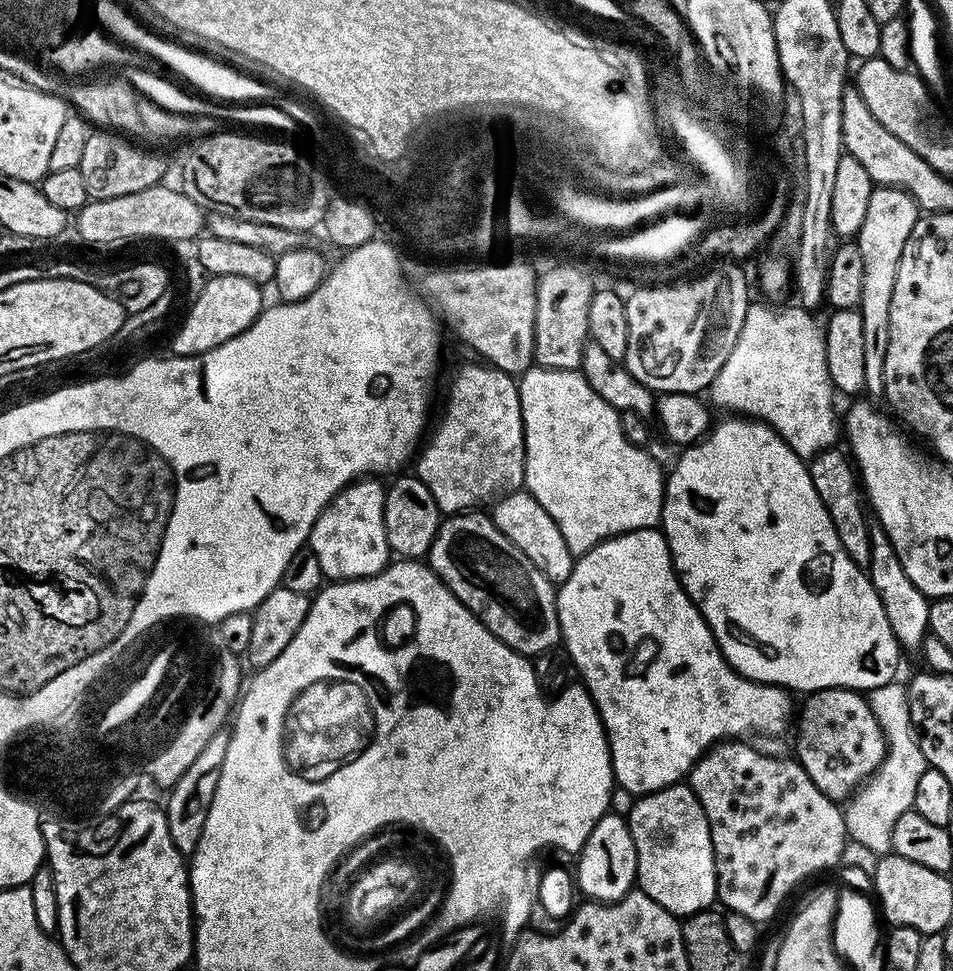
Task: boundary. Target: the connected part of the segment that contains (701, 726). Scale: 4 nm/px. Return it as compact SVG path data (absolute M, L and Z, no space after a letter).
M659 527L639 528L636 532L626 532L622 536L611 536L609 540L604 540L600 544L595 544L589 552L585 552L583 556L579 557L579 559L573 563L570 578L566 578L566 582L559 585L556 593L556 609L558 610L558 622L560 623L560 634L563 647L566 649L568 655L572 657L572 661L575 662L579 679L582 681L583 687L587 688L592 701L596 703L596 708L600 711L600 721L604 723L604 731L608 734L608 749L612 751L612 775L615 783L630 793L647 794L650 792L657 792L663 788L669 788L671 784L679 784L689 775L689 773L691 773L692 767L700 761L701 756L703 756L712 745L737 738L748 738L751 732L765 732L768 736L776 736L779 732L787 730L788 719L790 719L791 716L793 719L794 704L792 708L792 700L788 697L791 695L789 695L785 689L775 684L757 684L755 680L748 680L745 676L741 676L739 672L734 671L734 669L728 665L726 658L722 654L722 650L716 644L716 639L710 630L710 626L704 620L704 616L701 614L699 608L696 607L696 603L694 603L694 601L684 592L683 586L680 585L680 577L676 574L676 568L672 564L672 555L668 549L668 539L664 537L664 533Z

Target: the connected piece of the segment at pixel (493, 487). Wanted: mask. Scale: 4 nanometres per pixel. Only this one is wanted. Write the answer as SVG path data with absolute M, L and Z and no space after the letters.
M480 362L475 363L464 364L457 370L456 377L448 388L444 413L441 414L436 429L435 424L431 429L432 437L430 432L414 460L414 474L422 482L426 482L426 490L434 494L434 502L438 502L441 513L444 514L476 510L484 506L480 504L491 505L511 492L519 492L524 488L526 454L519 383L502 370Z

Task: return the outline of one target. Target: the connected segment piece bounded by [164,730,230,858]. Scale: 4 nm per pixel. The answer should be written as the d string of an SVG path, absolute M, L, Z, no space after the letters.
M221 730L213 734L206 746L202 746L198 758L194 758L186 774L182 774L182 778L178 778L178 782L174 782L167 793L168 804L164 808L164 817L170 826L170 838L174 838L174 846L178 846L185 858L191 857L202 838L202 826L206 826L206 814L210 814L210 802L214 802L214 790L218 786L222 762L226 758L226 746L230 746L227 731Z

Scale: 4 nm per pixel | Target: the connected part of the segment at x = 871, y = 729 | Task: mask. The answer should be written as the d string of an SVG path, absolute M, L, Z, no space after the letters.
M823 688L811 693L805 700L808 701L798 708L800 725L796 728L795 759L800 761L806 774L810 774L810 782L814 782L814 786L818 786L822 794L837 802L847 801L869 776L876 773L884 761L888 743L882 726L878 718L874 718L874 710L868 705L867 695L859 691L850 688Z

